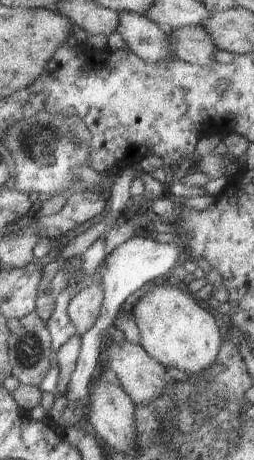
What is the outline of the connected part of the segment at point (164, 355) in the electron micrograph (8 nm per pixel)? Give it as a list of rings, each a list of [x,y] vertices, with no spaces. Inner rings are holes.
[[[171,280],[156,282],[138,294],[136,299],[128,306],[135,323],[139,329],[140,345],[162,365],[176,367],[189,375],[207,370],[216,363],[219,351],[222,350],[222,333],[218,327],[218,321],[214,319],[212,313],[206,311],[204,307],[196,304],[190,295],[183,293],[182,289],[172,285]]]

